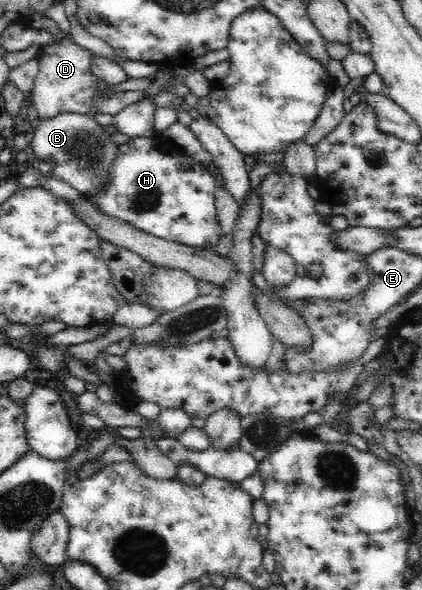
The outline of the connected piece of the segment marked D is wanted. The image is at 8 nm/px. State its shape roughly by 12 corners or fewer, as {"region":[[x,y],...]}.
{"region":[[54,19],[30,91],[38,115],[91,113],[93,52]]}

